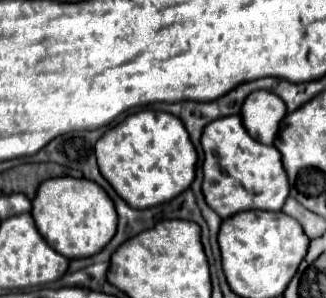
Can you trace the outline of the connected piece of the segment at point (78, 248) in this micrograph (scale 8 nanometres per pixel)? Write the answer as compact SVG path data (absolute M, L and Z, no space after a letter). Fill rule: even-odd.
M75 177L43 181L33 199L31 215L43 239L67 259L83 259L99 253L117 229L117 213L109 195L95 181Z

